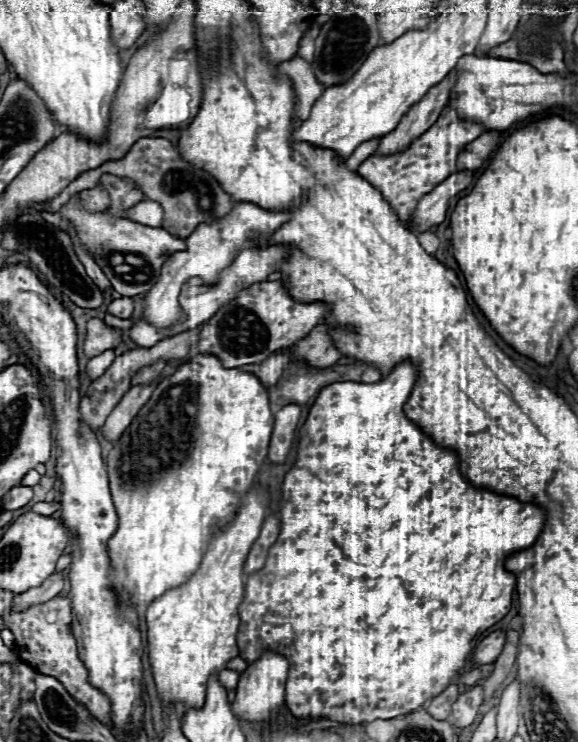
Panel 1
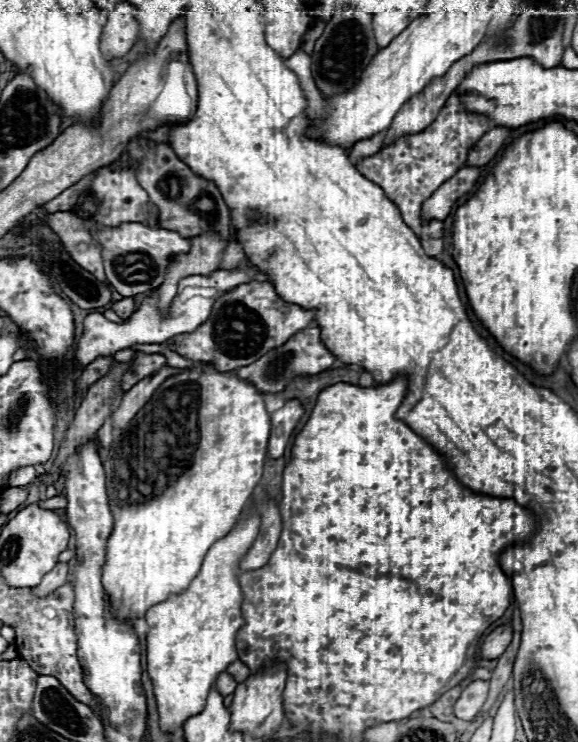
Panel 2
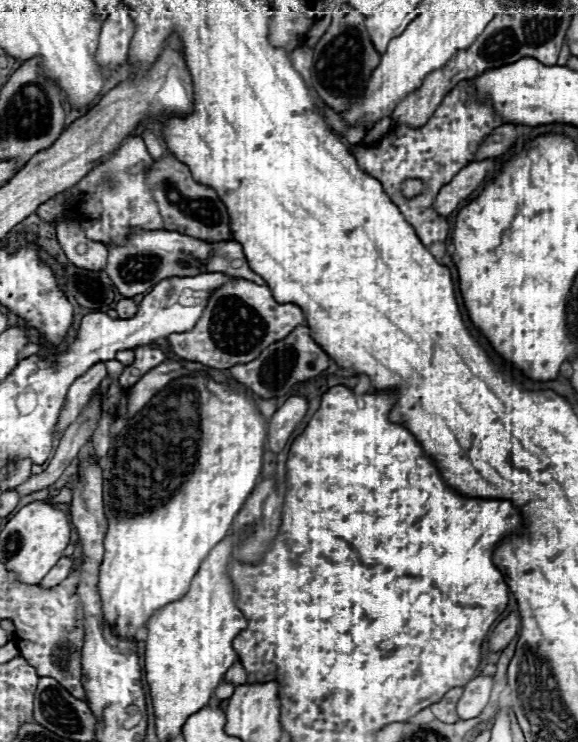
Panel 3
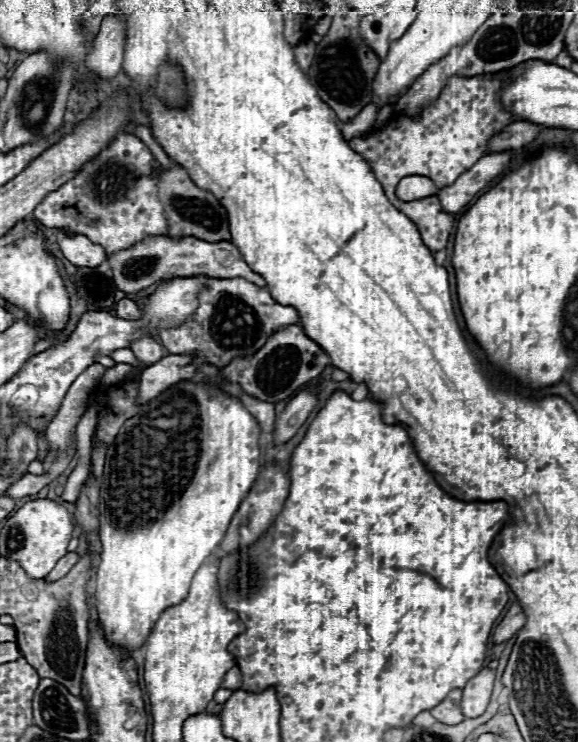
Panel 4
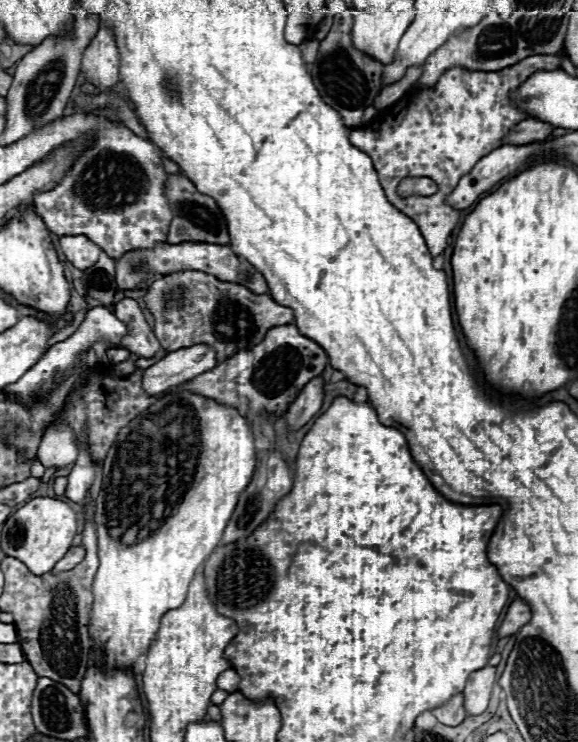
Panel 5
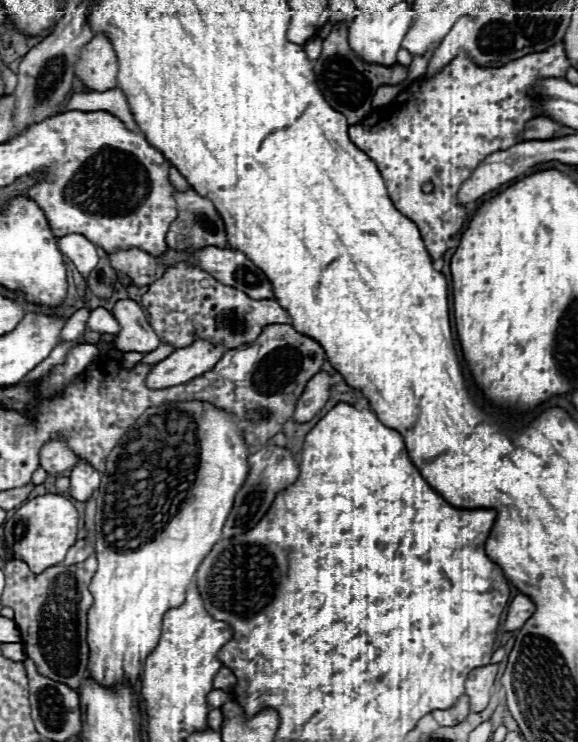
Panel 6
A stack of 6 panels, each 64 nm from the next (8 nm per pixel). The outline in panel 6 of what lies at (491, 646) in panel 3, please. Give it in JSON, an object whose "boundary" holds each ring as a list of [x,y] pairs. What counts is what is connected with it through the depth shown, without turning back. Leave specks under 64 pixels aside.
{"boundary":[[[518,594],[510,604],[510,610],[508,610],[502,630],[512,632],[512,630],[522,628],[522,624],[526,624],[526,620],[532,616],[532,612],[534,612],[534,602],[528,596]]]}

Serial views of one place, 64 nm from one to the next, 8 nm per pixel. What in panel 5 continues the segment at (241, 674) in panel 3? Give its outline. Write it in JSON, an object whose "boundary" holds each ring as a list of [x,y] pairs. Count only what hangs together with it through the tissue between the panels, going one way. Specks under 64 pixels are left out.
{"boundary":[[[230,668],[226,672],[222,672],[218,676],[218,688],[220,690],[226,690],[226,692],[236,692],[238,690],[238,684],[240,684],[240,676]]]}

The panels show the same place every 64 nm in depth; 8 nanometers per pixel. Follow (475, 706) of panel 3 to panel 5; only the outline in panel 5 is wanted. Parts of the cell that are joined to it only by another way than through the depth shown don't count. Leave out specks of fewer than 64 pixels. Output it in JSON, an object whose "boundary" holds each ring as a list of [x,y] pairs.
{"boundary":[[[486,666],[478,672],[472,672],[472,676],[466,682],[464,688],[464,708],[468,712],[468,716],[478,716],[486,710],[488,700],[490,700],[490,692],[494,686],[494,672],[496,668]]]}

